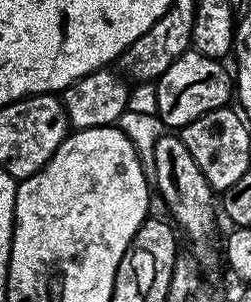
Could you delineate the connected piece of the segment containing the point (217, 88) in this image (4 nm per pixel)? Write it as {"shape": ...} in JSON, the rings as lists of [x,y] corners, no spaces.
{"shape":[[[192,48],[176,58],[171,64],[171,68],[167,68],[167,72],[163,72],[163,76],[155,83],[155,89],[157,89],[155,113],[162,123],[169,128],[180,128],[191,124],[191,120],[199,120],[199,116],[203,116],[207,112],[218,110],[220,106],[229,106],[235,94],[235,82],[230,71],[229,74],[225,71],[225,64],[224,61],[203,56],[198,50]]]}

